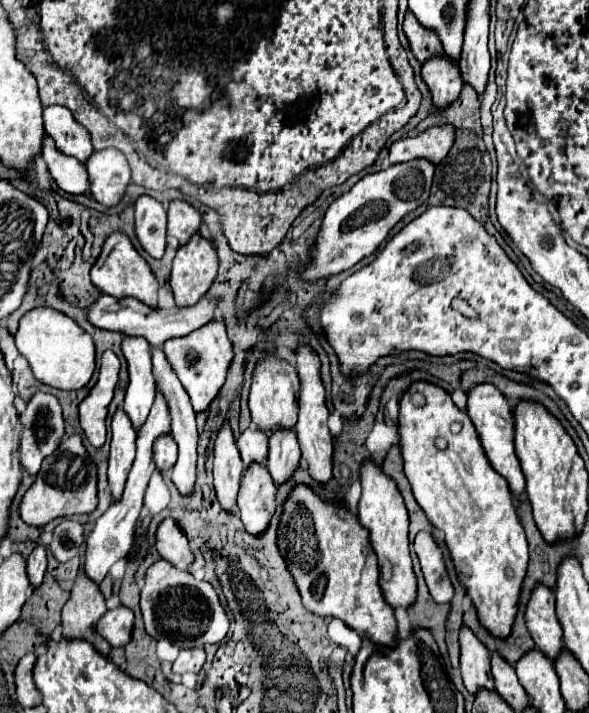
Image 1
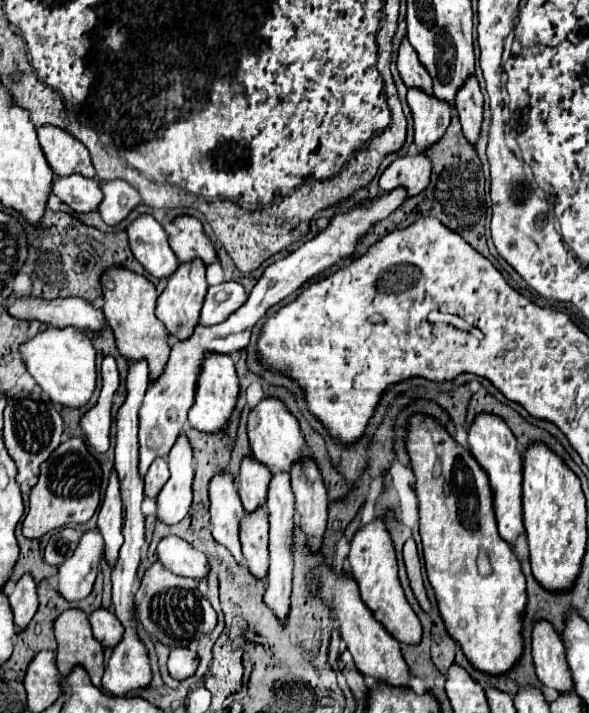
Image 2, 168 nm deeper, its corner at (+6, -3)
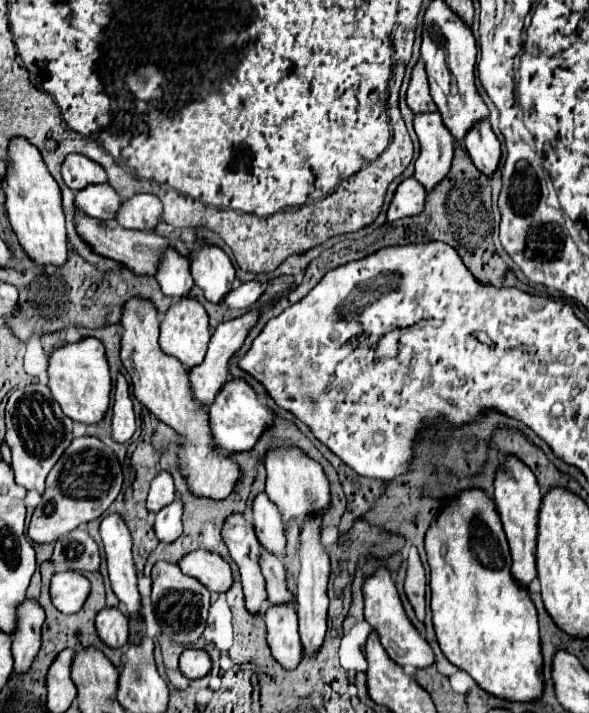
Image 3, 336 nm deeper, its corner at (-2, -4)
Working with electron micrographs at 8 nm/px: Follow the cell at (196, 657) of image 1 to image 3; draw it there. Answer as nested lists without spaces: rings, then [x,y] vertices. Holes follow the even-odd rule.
[[[186,649],[180,655],[180,671],[188,679],[202,679],[212,669],[212,661],[204,649]]]

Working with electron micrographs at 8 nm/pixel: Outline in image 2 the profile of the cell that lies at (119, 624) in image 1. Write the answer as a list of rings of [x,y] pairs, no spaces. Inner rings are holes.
[[[98,608],[94,614],[90,614],[90,624],[92,624],[94,638],[102,646],[114,648],[122,640],[122,624],[118,622],[114,612],[110,612],[106,608]]]

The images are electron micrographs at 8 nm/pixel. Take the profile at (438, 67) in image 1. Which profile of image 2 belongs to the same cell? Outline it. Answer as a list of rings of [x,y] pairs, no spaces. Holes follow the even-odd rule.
[[[408,90],[408,104],[414,118],[414,142],[424,152],[446,132],[454,106],[446,106],[446,102],[438,102],[438,98],[422,94],[422,90]]]

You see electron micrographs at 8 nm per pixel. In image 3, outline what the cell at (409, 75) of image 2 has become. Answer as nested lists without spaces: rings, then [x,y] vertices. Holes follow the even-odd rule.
[[[416,63],[414,71],[412,71],[412,81],[408,87],[408,95],[406,95],[406,103],[412,109],[414,115],[418,113],[434,113],[438,111],[432,97],[430,97],[430,87],[428,87],[428,77],[424,71],[424,63]]]

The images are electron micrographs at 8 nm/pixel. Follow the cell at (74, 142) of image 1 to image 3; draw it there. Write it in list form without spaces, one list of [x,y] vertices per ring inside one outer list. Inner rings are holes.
[[[72,153],[66,157],[64,165],[62,165],[62,177],[64,177],[64,183],[70,187],[70,189],[84,189],[88,185],[98,185],[98,183],[106,183],[106,171],[86,159],[84,155],[78,155],[78,153]]]

